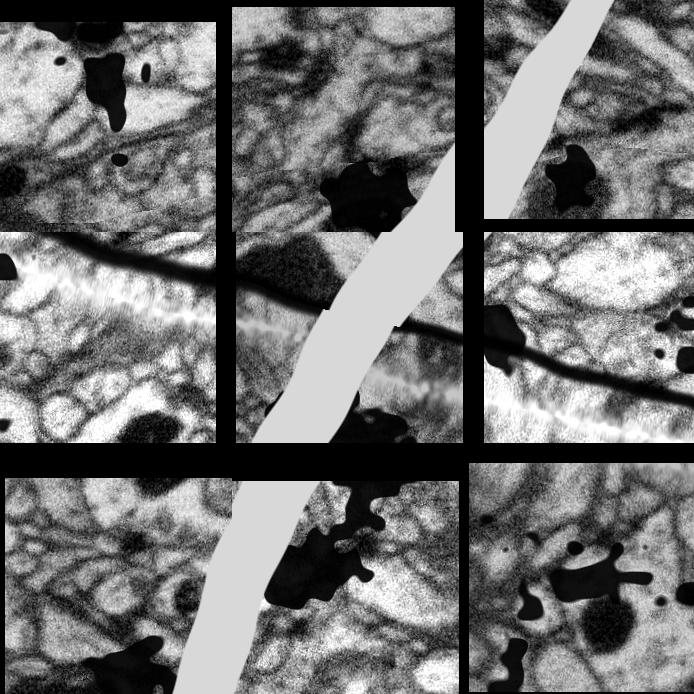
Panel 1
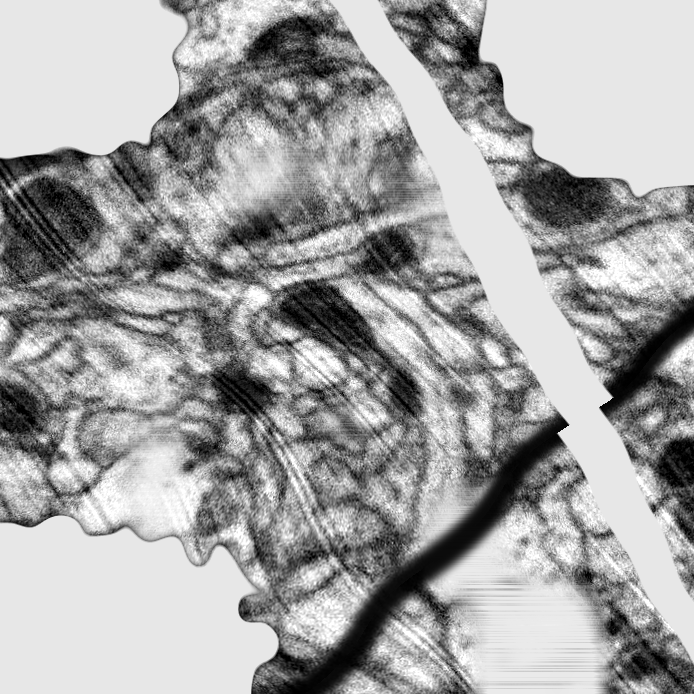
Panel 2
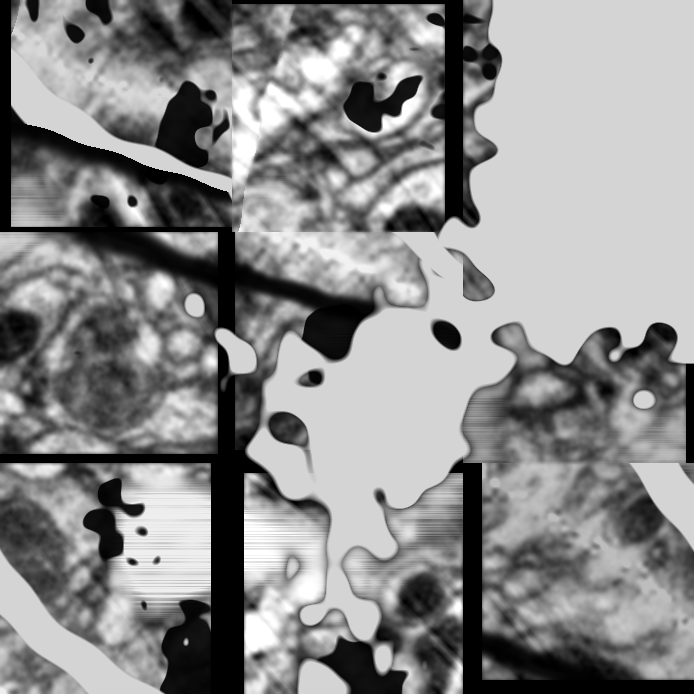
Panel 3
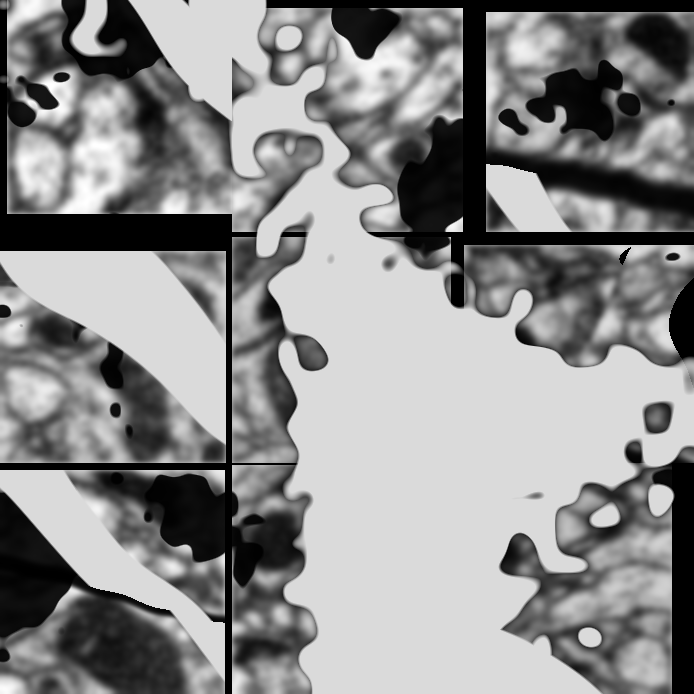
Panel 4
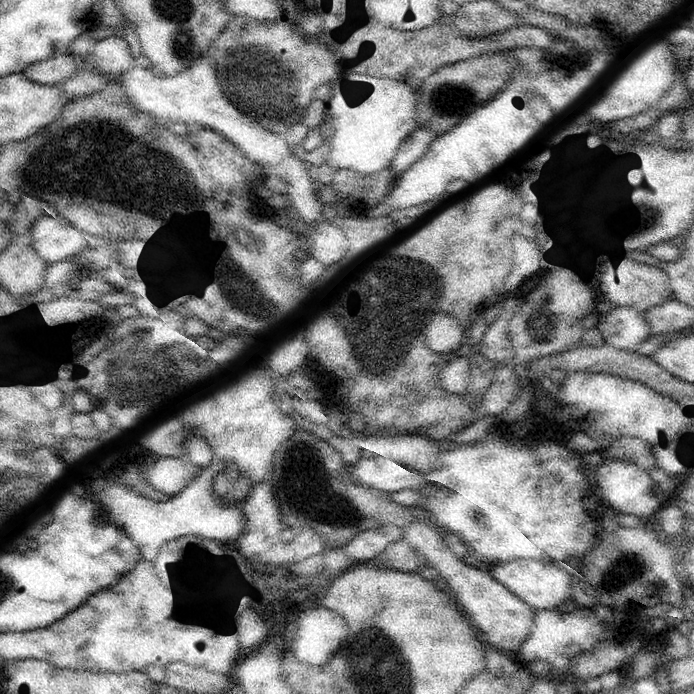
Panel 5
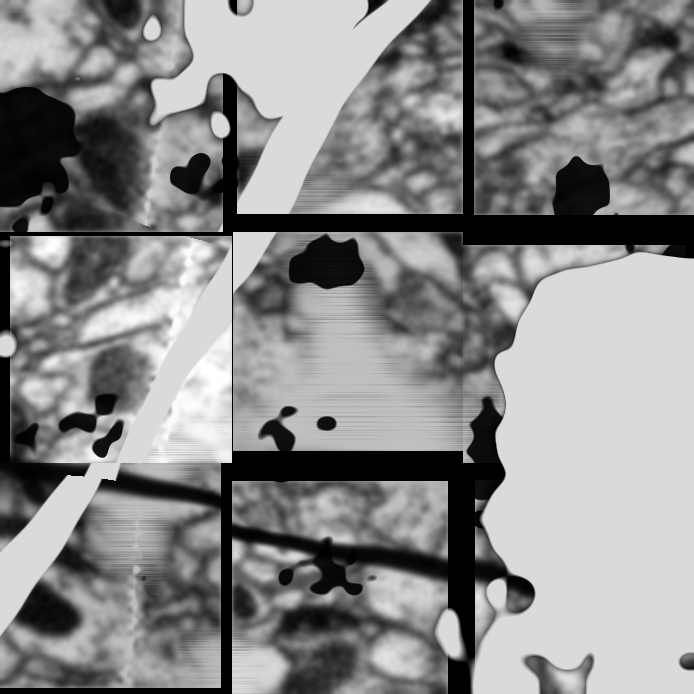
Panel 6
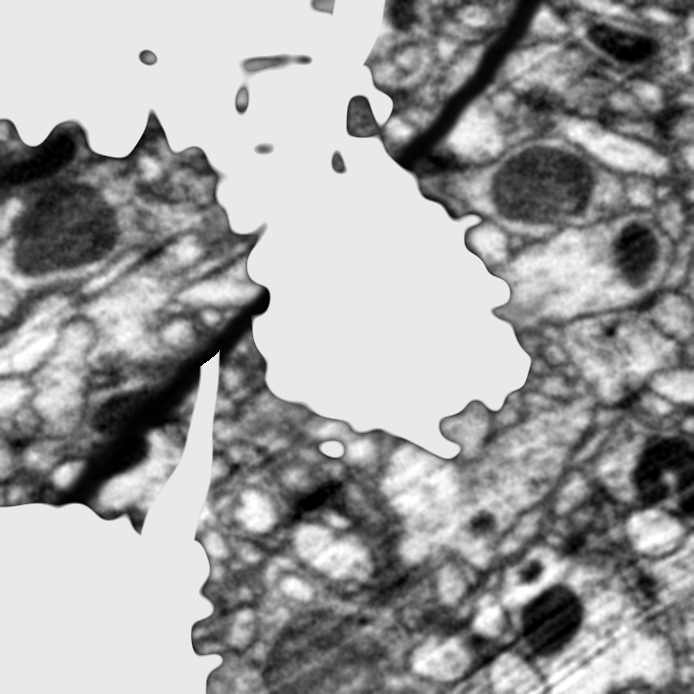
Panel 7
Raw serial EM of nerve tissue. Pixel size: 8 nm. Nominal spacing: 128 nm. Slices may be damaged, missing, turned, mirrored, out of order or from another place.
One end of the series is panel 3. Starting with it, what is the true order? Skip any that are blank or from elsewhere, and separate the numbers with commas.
3, 5, 4, 6, 2, 1, 7

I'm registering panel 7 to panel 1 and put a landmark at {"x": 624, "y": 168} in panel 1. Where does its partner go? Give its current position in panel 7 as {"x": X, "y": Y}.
{"x": 603, "y": 158}

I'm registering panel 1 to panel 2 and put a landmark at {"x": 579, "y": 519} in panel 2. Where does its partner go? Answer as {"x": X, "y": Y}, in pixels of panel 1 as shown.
{"x": 692, "y": 536}

